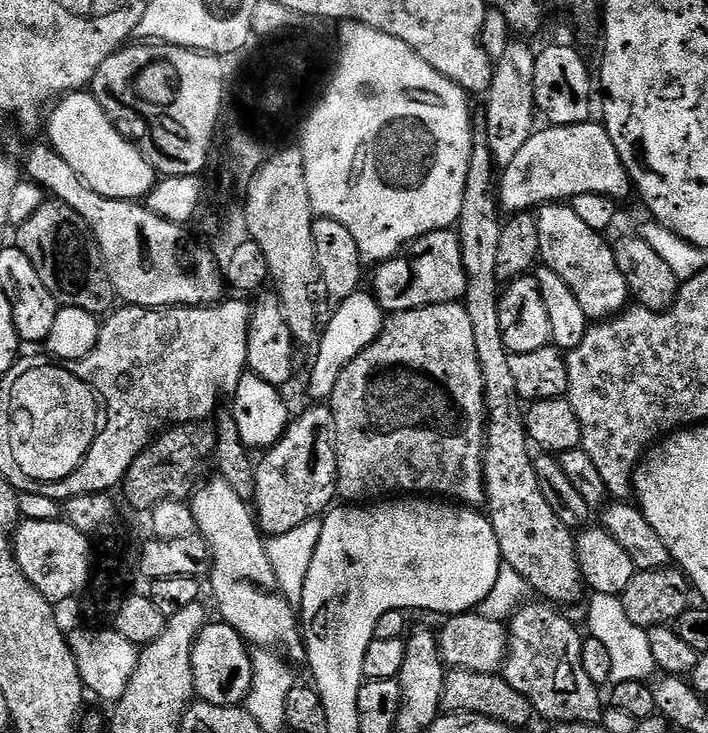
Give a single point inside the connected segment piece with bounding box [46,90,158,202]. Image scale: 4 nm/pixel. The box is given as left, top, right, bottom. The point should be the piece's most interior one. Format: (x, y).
(79, 129)

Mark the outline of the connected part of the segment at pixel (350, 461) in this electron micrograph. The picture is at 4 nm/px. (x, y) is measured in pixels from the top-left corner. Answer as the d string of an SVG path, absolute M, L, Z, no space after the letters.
M463 303L391 313L374 342L338 374L330 407L338 454L336 491L341 501L379 502L400 493L427 494L461 506L485 503L484 441L488 407L484 401L482 366L474 347L474 329Z

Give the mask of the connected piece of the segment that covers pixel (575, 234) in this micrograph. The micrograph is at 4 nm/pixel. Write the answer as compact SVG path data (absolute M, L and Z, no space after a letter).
M553 202L543 205L535 213L538 222L538 246L540 247L539 263L543 267L554 270L570 290L574 290L574 298L582 305L582 310L586 310L589 321L599 322L607 320L621 312L630 304L630 293L626 286L626 278L622 278L622 270L618 270L618 262L614 262L614 250L609 241L604 241L605 237L599 232L590 230L578 214L567 203Z

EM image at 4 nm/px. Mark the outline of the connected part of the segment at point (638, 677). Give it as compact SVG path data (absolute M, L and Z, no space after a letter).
M593 593L589 602L588 612L580 608L584 606L572 606L567 609L566 615L577 626L583 625L583 620L588 616L589 635L597 638L598 642L605 643L606 650L609 651L612 683L649 681L655 675L657 667L654 654L651 653L647 629L638 627L630 621L619 596Z

